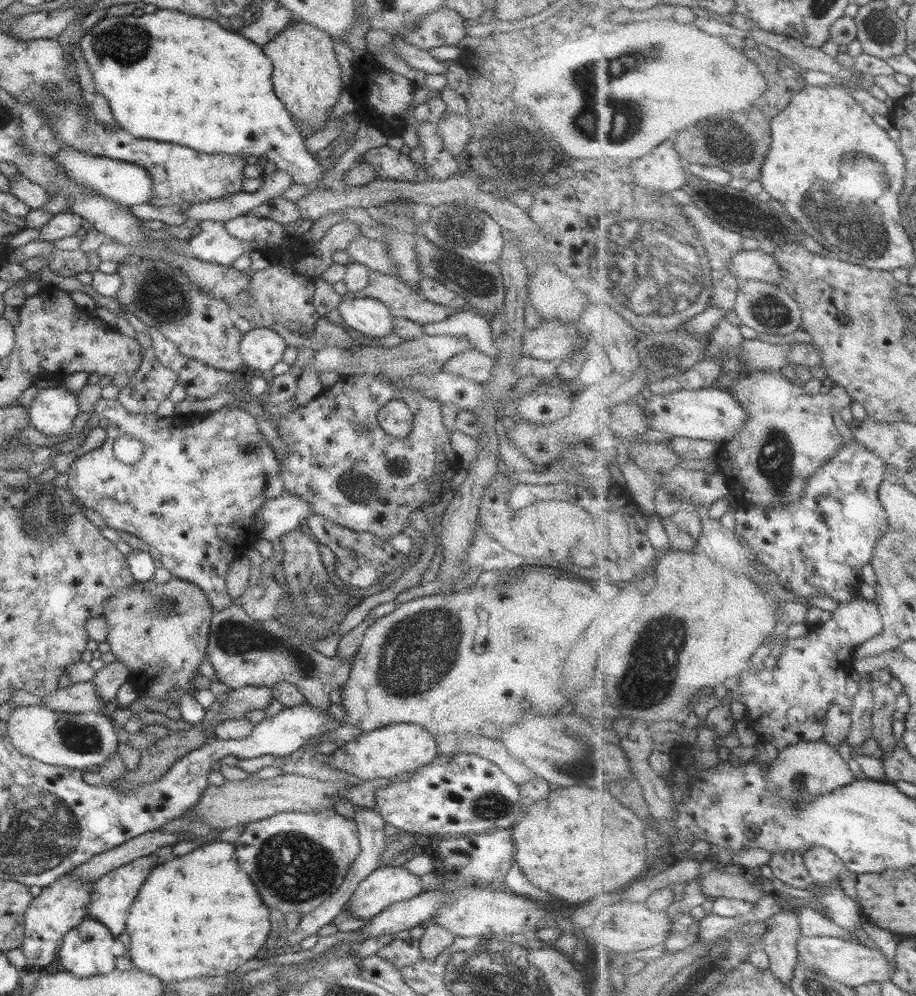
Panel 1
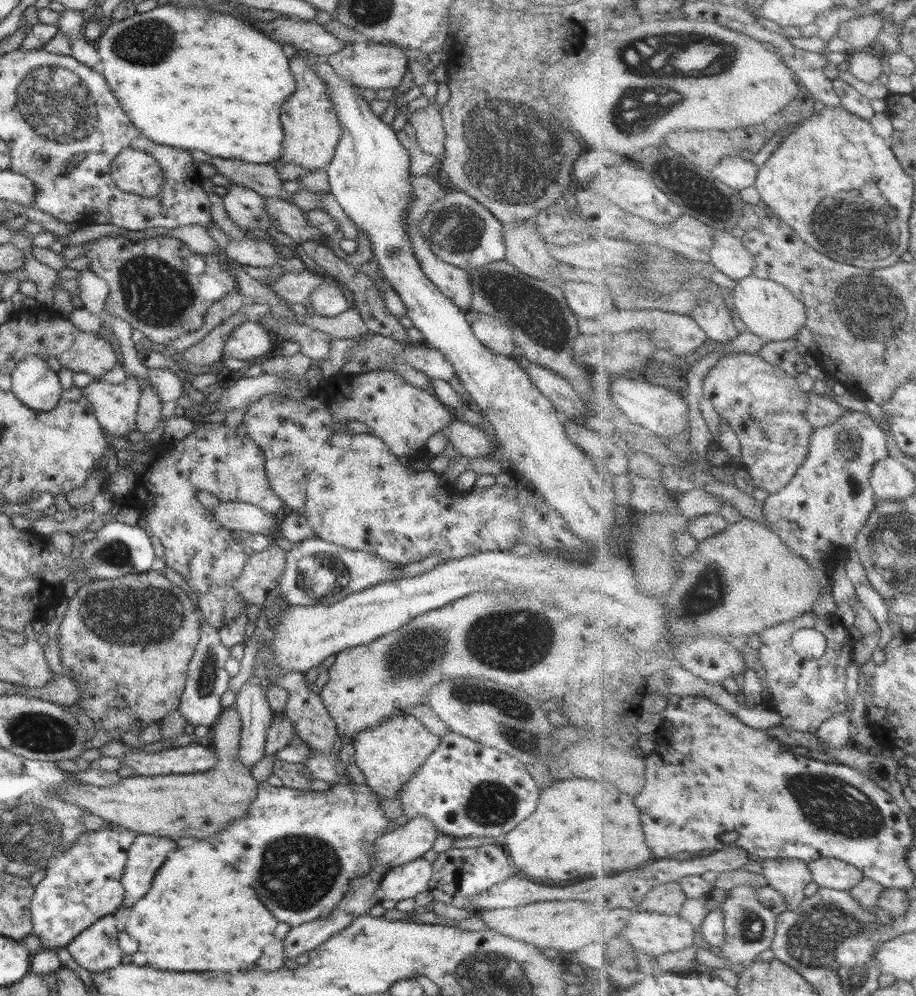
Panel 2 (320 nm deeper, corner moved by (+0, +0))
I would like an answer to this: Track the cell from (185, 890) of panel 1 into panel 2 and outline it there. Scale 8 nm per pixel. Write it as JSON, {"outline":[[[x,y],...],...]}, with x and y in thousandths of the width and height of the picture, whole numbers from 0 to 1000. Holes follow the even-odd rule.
{"outline":[[[227,842],[212,846],[207,851],[200,850],[186,855],[181,865],[175,869],[166,882],[166,892],[146,910],[130,913],[126,917],[128,933],[151,942],[153,956],[162,960],[162,970],[172,974],[192,974],[192,976],[225,976],[225,974],[266,974],[275,970],[288,956],[288,950],[299,946],[299,932],[303,924],[297,916],[282,904],[275,894],[275,880],[271,880],[269,867],[258,869],[240,865],[236,861],[234,850]]]}

